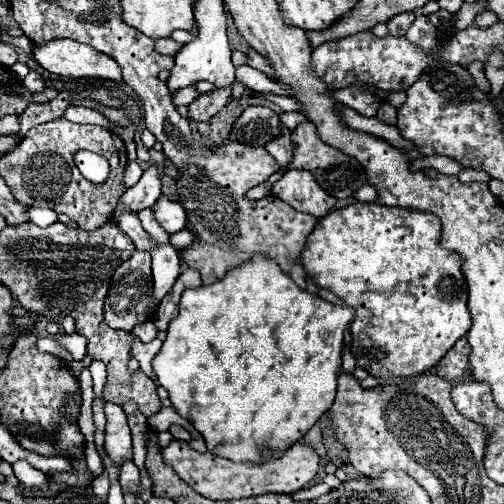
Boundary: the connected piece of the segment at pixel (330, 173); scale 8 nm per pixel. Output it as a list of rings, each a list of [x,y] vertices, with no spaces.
[[[301,123],[293,131],[293,147],[295,147],[295,155],[293,155],[293,161],[289,163],[289,167],[309,169],[317,177],[319,185],[329,195],[333,195],[337,199],[351,197],[357,189],[361,189],[367,183],[367,177],[365,177],[365,171],[363,171],[361,163],[355,157],[349,157],[343,151],[339,151],[339,149],[327,145],[325,141],[321,141],[319,135],[317,135],[317,127],[313,123]]]

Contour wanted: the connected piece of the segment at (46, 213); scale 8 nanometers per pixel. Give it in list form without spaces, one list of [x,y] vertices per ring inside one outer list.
[[[29,207],[27,211],[27,217],[31,223],[39,225],[39,227],[47,227],[49,223],[55,223],[57,221],[57,213],[53,209],[37,209],[37,207]]]

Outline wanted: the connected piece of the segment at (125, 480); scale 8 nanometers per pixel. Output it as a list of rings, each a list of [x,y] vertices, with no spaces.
[[[131,459],[123,461],[123,465],[121,465],[119,483],[121,483],[123,489],[131,489],[133,493],[137,491],[137,485],[139,485],[139,469],[135,467],[135,463]]]

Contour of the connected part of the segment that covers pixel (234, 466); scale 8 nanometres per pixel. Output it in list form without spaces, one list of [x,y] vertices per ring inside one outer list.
[[[173,439],[169,447],[161,451],[161,455],[169,465],[173,465],[177,475],[187,485],[191,485],[193,491],[215,501],[241,499],[241,497],[251,497],[261,493],[295,493],[307,487],[319,471],[319,453],[313,449],[313,445],[305,441],[293,443],[281,457],[273,457],[273,459],[269,457],[267,461],[261,463],[235,463],[215,455],[213,451],[199,453],[187,441],[177,441],[177,439]]]

